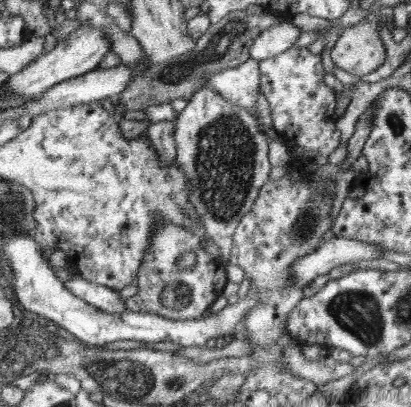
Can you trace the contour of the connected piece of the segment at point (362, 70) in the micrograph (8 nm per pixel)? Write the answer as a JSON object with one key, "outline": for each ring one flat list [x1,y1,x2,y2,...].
{"outline":[[373,17,344,28,331,50,335,66,360,77,377,70,386,59,386,49,379,31]]}

